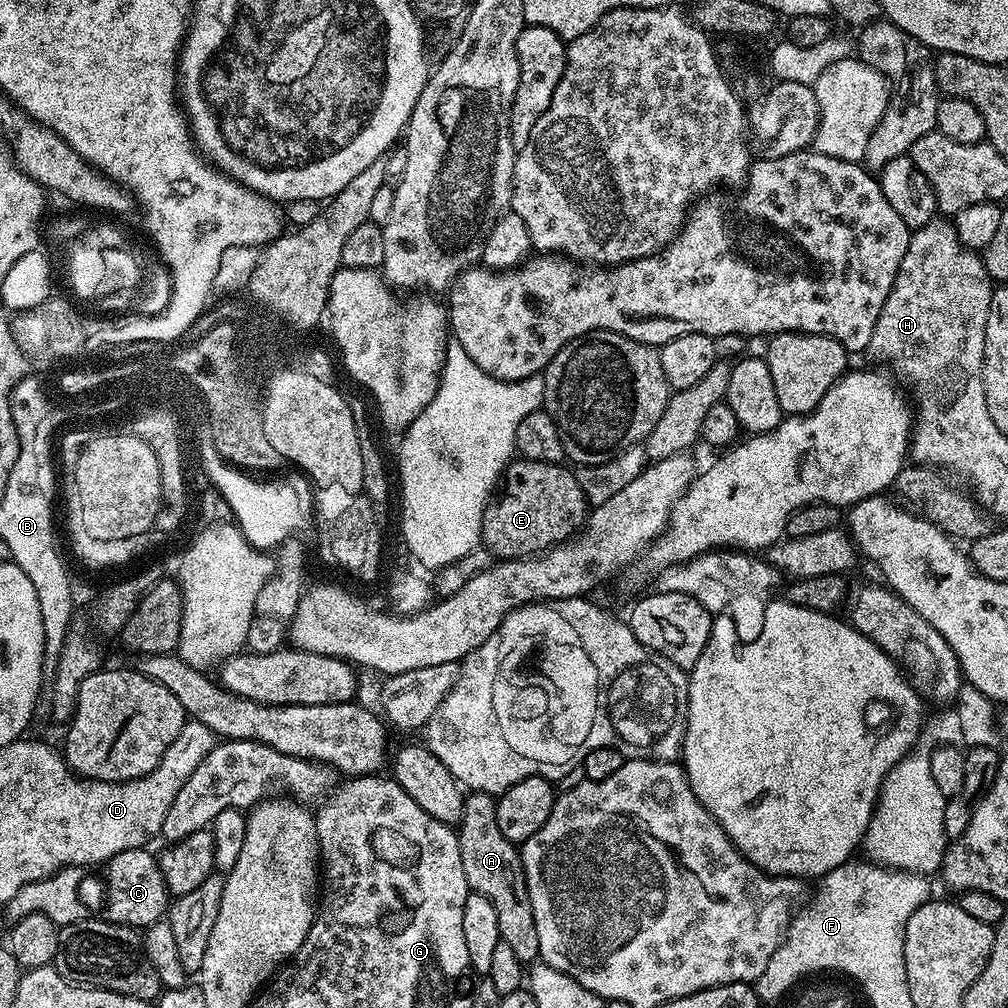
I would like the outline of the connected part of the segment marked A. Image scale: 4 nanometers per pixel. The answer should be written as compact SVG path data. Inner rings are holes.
M469 791L464 798L462 818L458 825L462 870L471 891L482 894L494 906L498 917L500 940L514 949L526 966L539 957L538 930L534 926L534 910L530 906L530 890L526 886L524 867L517 845L502 834L498 826L497 797L488 792Z

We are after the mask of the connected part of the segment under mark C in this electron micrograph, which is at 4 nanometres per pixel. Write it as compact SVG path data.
M147 847L122 850L107 861L108 901L104 904L103 915L111 924L141 930L165 919L170 908L170 893L164 885L157 857L148 851Z

